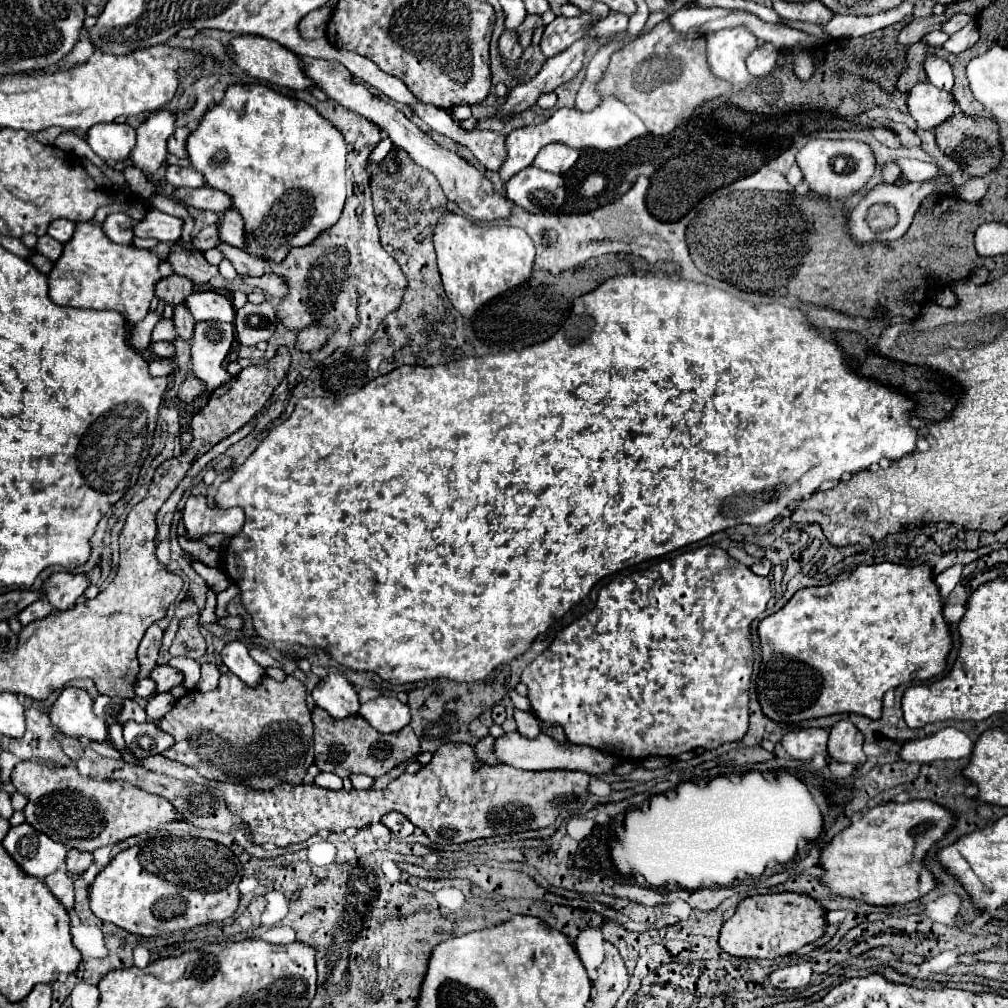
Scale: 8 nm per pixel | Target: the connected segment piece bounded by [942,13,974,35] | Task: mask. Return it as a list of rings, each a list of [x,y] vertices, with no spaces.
[[[960,13],[960,15],[954,15],[948,23],[944,23],[944,25],[942,25],[942,29],[944,29],[948,35],[952,35],[952,33],[960,31],[964,25],[972,23],[972,21],[974,21],[974,17],[972,17],[972,15],[964,15],[964,13]]]

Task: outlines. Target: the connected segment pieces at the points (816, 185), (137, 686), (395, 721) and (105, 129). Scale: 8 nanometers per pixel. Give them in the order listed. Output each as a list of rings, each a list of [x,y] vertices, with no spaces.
[[[810,139],[796,155],[796,163],[810,185],[810,191],[824,197],[846,201],[854,191],[862,189],[874,173],[874,157],[866,143],[860,141],[834,141],[834,139]]]
[[[148,677],[148,679],[142,679],[142,681],[134,683],[134,693],[136,693],[136,697],[152,697],[154,687],[156,687],[154,681]]]
[[[378,697],[362,703],[358,711],[380,733],[400,731],[410,723],[410,709],[396,697]]]
[[[102,123],[88,131],[88,145],[104,161],[128,161],[136,147],[136,129],[126,123]]]

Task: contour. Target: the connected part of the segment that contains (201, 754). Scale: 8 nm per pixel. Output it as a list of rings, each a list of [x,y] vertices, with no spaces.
[[[224,673],[216,689],[208,693],[188,691],[174,703],[170,713],[154,721],[174,737],[174,745],[162,755],[194,767],[204,779],[238,783],[250,789],[272,789],[282,783],[300,785],[306,769],[314,763],[306,697],[306,685],[292,675],[282,683],[264,677],[258,687],[250,687],[234,673]]]

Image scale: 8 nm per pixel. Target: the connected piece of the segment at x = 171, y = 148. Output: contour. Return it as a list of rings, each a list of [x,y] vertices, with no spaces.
[[[178,127],[174,131],[174,135],[168,139],[168,153],[176,155],[176,157],[188,157],[188,151],[186,151],[188,135],[190,135],[188,127]]]

